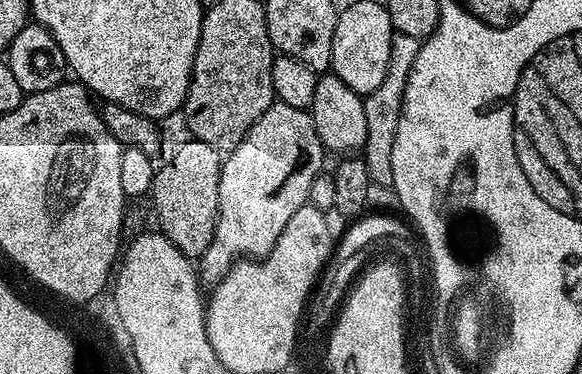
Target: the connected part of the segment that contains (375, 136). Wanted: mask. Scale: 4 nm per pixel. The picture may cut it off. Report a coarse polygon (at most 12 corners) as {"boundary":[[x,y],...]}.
{"boundary":[[394,33],[388,74],[365,93],[371,185],[392,185],[392,146],[422,41]]}

